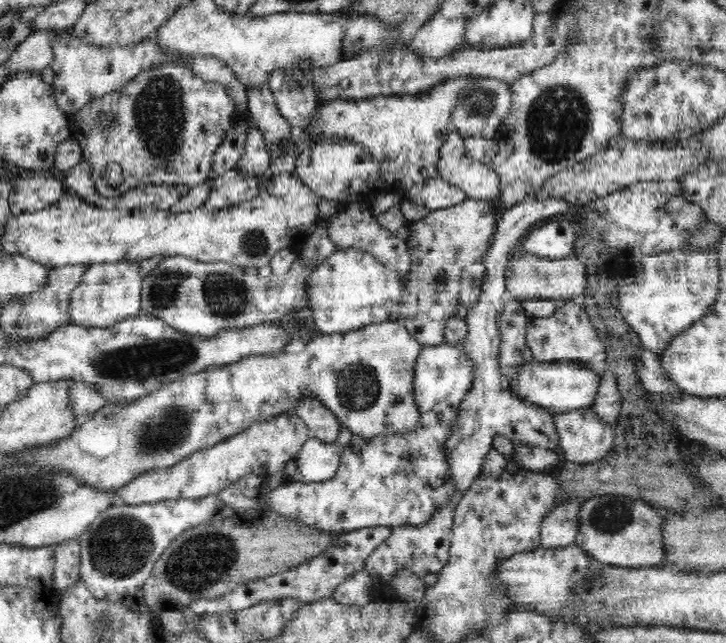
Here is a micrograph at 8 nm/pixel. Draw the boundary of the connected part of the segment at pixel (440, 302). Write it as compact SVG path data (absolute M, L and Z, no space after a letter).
M467 199L461 204L450 208L440 208L431 211L425 218L410 222L409 238L406 241L410 252L411 272L404 282L400 300L400 321L424 347L432 347L445 343L444 330L448 319L456 316L456 306L460 304L459 292L461 287L461 275L464 268L475 263L483 263L486 251L491 246L494 234L497 230L498 214L491 209L488 202L482 200Z

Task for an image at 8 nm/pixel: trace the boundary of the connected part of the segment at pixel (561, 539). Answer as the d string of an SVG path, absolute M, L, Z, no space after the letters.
M579 498L557 502L540 523L544 548L564 548L579 542Z

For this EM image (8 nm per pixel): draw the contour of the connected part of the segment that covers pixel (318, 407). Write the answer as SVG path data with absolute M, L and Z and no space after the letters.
M306 396L298 402L294 411L304 420L312 437L324 442L336 443L340 422L338 417L319 400L313 396Z

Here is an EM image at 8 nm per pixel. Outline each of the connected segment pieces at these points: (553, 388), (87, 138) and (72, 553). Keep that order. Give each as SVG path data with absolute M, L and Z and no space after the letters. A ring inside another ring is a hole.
M527 357L519 366L517 375L509 384L510 390L523 401L541 407L553 415L556 413L567 413L579 408L591 407L600 386L600 375L597 372L582 366L579 361L536 361L532 357Z
M174 61L141 72L128 81L119 91L111 92L90 102L79 112L68 115L71 138L80 143L83 160L92 165L96 190L100 196L122 196L125 192L146 184L168 184L180 186L187 184L190 188L206 183L206 176L212 166L212 156L216 148L225 144L224 134L232 130L239 119L245 117L236 111L236 103L222 83L208 82L196 75L190 63ZM100 117L110 117L112 124L103 128ZM112 163L120 164L124 173L124 182L120 186L108 186L103 172Z
M72 539L54 545L54 576L53 586L61 592L78 584L81 580L81 550L79 541Z

